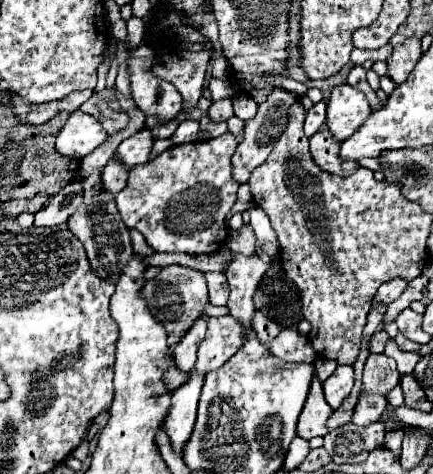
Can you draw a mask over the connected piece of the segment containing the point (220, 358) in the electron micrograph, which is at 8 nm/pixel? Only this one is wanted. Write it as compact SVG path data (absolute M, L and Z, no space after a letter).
M233 316L207 318L207 336L197 350L195 370L211 372L221 368L241 346L243 328Z

